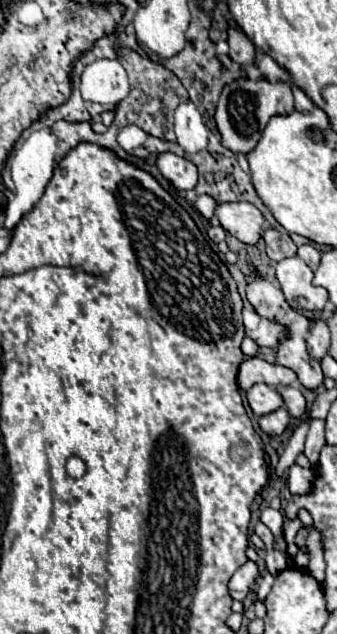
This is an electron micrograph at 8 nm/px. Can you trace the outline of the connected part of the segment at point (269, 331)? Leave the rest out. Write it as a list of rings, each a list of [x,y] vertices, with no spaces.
[[[260,319],[254,331],[246,329],[246,337],[254,339],[260,347],[270,347],[270,349],[278,347],[278,339],[282,339],[282,335],[286,335],[286,331],[282,331],[282,325],[270,323],[268,319]]]

